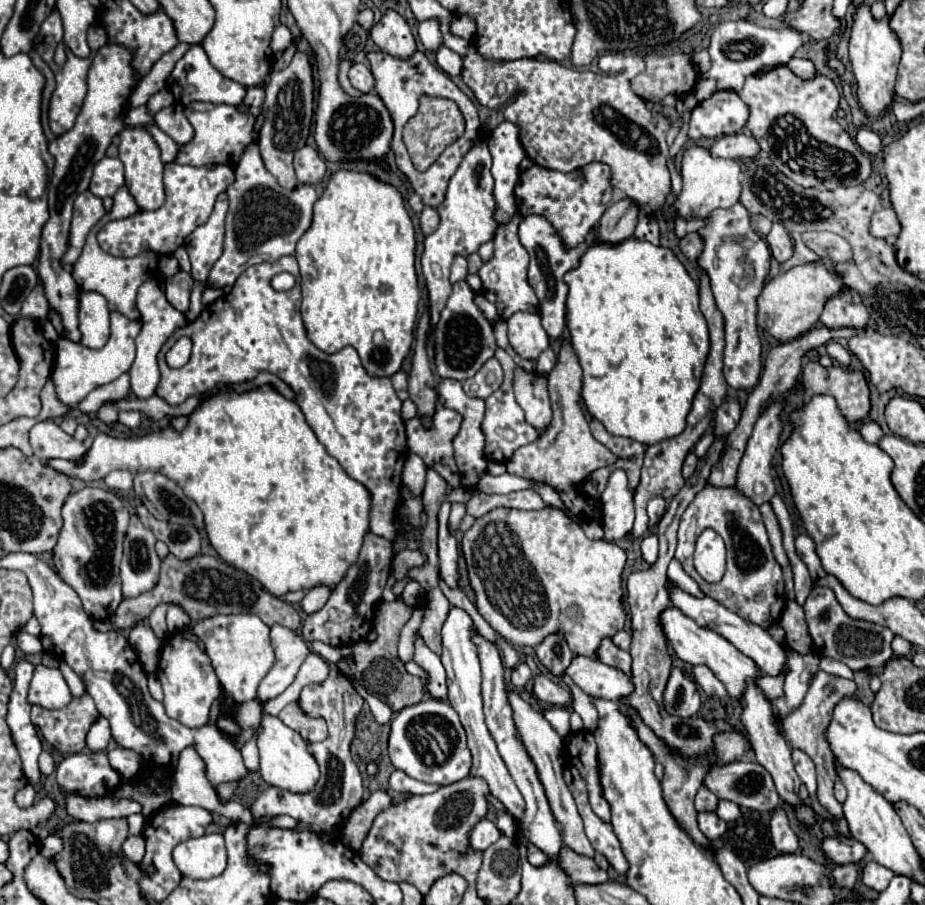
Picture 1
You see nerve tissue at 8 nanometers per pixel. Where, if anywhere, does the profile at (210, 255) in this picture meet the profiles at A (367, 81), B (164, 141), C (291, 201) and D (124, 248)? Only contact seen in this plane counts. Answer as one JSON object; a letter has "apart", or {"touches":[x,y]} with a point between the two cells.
{"A":"apart","B":"apart","C":{"touches":[223,237]},"D":{"touches":[208,217]}}

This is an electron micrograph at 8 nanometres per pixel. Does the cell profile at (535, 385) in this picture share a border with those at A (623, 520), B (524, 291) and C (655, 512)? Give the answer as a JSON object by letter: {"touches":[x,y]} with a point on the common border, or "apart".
{"A":"apart","B":"apart","C":"apart"}

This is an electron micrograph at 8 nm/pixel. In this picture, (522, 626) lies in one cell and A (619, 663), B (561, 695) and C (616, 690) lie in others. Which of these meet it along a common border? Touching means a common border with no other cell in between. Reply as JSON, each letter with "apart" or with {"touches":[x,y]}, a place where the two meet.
{"A":{"touches":[600,645]},"B":"apart","C":{"touches":[586,656]}}

